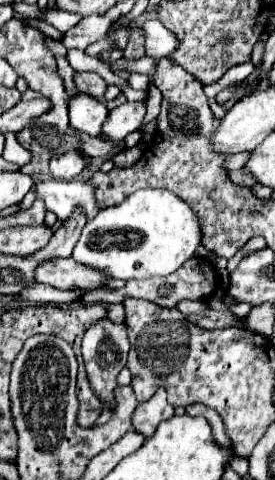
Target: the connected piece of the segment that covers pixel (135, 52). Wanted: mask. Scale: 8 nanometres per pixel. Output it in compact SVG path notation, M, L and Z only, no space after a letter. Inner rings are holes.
M132 31L128 47L124 49L126 59L140 59L144 55L144 33L142 31Z

